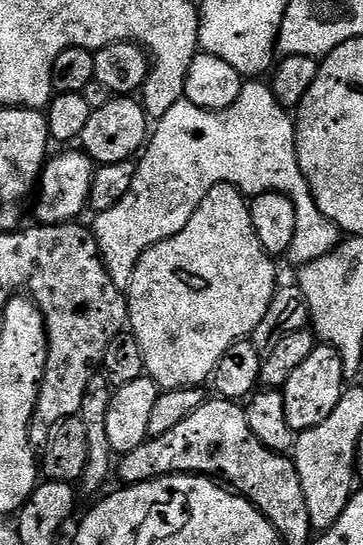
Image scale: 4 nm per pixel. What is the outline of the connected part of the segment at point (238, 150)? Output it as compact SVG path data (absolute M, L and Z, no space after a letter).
M266 82L243 83L240 98L236 98L231 108L219 112L201 108L183 98L172 106L172 110L168 110L168 114L157 117L155 124L158 125L155 128L153 125L149 133L128 194L124 194L124 198L120 198L112 210L104 210L93 217L92 231L112 282L116 282L120 289L129 289L138 259L160 241L172 238L172 234L180 234L180 230L188 226L188 218L196 214L196 206L204 202L204 194L208 194L208 190L217 184L231 184L247 198L265 192L282 192L289 197L296 206L296 238L288 253L288 260L294 266L307 264L332 251L340 242L340 230L322 213L320 206L316 206L316 198L300 170L300 162L296 158L294 122L295 117L282 108L280 102L276 102Z

